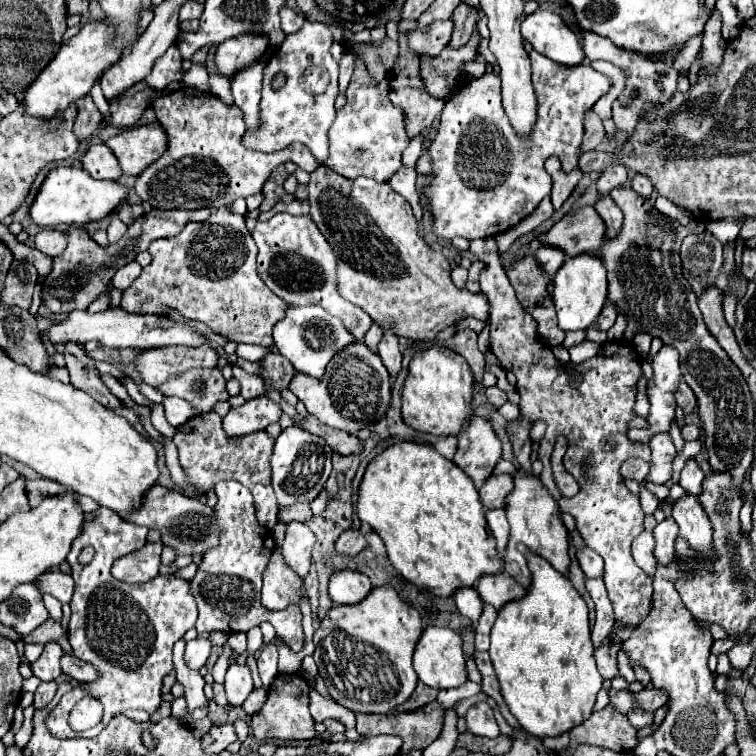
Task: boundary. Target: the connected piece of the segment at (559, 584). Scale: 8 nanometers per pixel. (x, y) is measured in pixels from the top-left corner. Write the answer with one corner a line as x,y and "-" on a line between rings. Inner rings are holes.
523,548
531,570
531,586
519,600
505,604
491,630
489,656
501,684
501,694
533,736
559,736
591,716
601,674
593,658
589,610
571,580
547,560

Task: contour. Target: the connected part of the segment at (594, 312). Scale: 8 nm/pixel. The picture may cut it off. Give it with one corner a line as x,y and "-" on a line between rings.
589,252
567,256
563,266
553,276
553,300
561,330
587,330
601,314
607,300
607,270
601,256

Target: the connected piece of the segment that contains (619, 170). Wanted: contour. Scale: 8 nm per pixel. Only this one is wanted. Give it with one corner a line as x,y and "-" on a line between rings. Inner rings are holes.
617,164
617,166
605,168
601,178
597,180
597,188
599,188
599,194
603,194
603,192
611,192
613,188
617,188
625,182
627,182
627,168

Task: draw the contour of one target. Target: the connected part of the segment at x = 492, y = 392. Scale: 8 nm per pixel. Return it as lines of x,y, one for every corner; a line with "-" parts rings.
497,386
485,388
485,396
487,396
487,400
489,400
495,408
499,408
499,406
503,406
503,404
507,402
507,394
505,394
501,388
497,388

